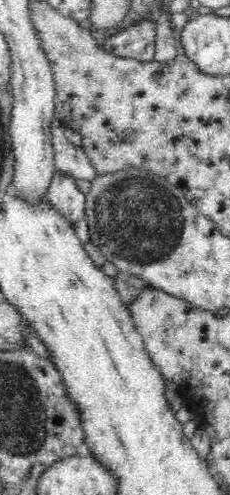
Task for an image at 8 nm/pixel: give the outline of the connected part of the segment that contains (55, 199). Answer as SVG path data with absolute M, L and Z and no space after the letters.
M55 171L48 185L47 201L64 219L76 223L85 218L86 196L76 188L76 179Z

